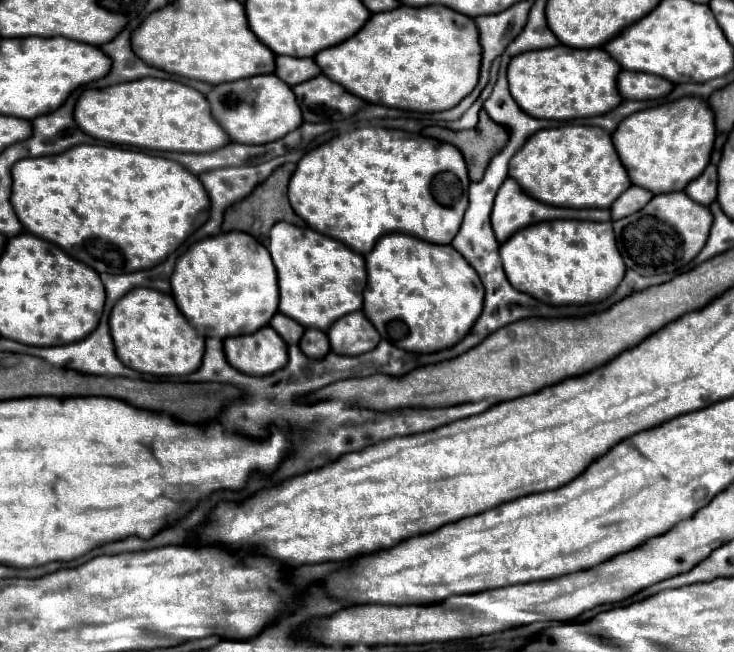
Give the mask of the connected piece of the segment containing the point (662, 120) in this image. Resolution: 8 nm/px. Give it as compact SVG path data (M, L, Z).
M679 99L679 101L663 103L659 107L651 107L651 109L625 117L611 137L613 137L615 151L627 169L631 185L647 189L653 195L683 191L709 165L709 157L711 157L713 141L715 141L713 115L709 113L709 105L705 105L705 101L701 99Z

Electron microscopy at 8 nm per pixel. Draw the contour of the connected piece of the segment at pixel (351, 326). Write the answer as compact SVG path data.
M363 311L351 313L349 317L341 317L333 329L327 333L331 351L343 357L357 357L369 353L381 341L379 333L373 329L371 321L363 315Z

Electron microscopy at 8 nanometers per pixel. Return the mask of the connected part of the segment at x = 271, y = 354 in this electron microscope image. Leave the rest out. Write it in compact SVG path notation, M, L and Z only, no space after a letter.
M271 327L249 337L229 337L223 345L229 365L251 377L267 377L287 365L287 345Z

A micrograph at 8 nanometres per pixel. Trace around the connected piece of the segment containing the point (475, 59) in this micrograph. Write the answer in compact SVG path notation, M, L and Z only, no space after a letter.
M401 5L389 13L371 15L371 19L365 23L365 29L361 29L357 37L351 37L345 41L345 45L325 49L325 53L319 53L315 61L331 81L345 85L349 93L357 93L357 97L367 103L419 113L437 113L453 109L475 89L481 69L481 43L473 17L457 13L445 5Z

